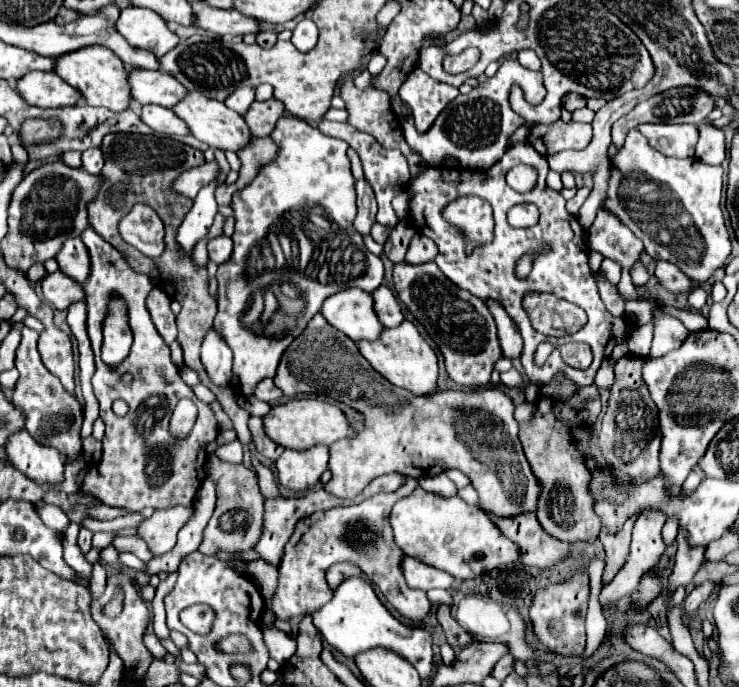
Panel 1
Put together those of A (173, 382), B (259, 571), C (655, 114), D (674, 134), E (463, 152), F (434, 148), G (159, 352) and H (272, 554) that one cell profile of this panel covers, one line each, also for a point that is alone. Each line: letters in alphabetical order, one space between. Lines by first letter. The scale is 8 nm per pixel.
A G
B
C
D
E F
H

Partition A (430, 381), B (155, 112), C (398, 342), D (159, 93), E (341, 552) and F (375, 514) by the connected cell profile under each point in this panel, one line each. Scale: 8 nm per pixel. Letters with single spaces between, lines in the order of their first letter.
A C
B
D
E F

